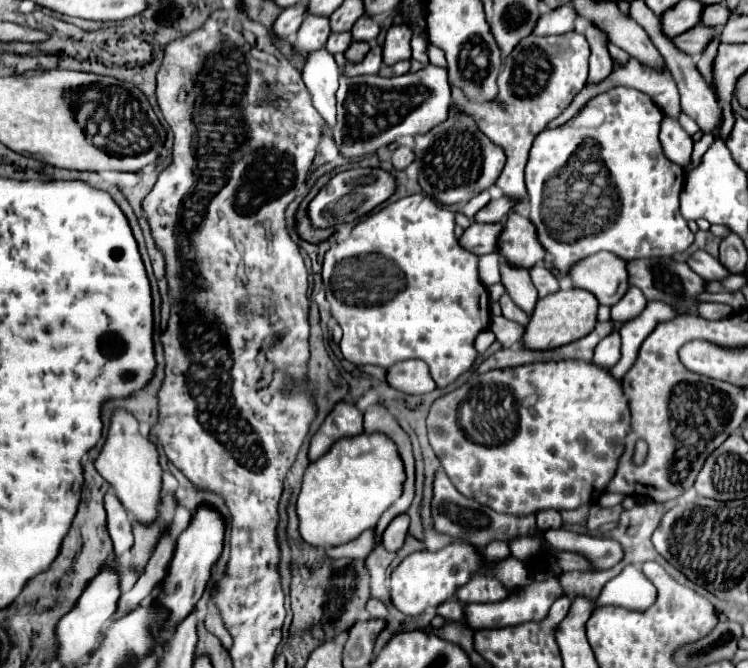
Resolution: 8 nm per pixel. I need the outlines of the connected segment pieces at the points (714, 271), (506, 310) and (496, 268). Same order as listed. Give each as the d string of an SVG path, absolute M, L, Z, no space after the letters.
M694 252L690 258L688 258L688 266L698 272L706 282L712 282L712 280L724 280L730 276L730 272L720 264L720 260L712 258L708 252Z
M504 294L504 296L500 298L500 306L502 306L502 316L504 316L504 318L508 318L508 320L512 320L512 322L518 322L518 324L522 324L522 326L528 324L528 316L510 300L508 294Z
M496 252L480 256L480 276L484 286L500 282L500 256Z

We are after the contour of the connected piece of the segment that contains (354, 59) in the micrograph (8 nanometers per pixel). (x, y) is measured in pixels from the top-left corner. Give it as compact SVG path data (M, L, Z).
M352 42L344 56L346 56L346 60L348 60L350 64L358 64L358 62L364 60L364 56L366 56L368 50L370 50L368 42Z

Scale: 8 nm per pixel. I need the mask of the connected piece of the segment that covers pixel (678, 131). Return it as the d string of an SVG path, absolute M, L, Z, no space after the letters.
M664 116L660 126L660 142L668 160L678 166L690 166L692 162L692 138L682 130L676 118Z

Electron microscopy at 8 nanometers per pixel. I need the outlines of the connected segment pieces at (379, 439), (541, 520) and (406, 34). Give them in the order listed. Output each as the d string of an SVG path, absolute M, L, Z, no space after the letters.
M358 434L354 438L340 438L322 458L310 462L306 468L302 490L298 496L298 518L300 518L300 534L312 546L338 546L346 544L368 528L374 528L380 516L402 496L406 474L402 466L402 458L398 458L398 448L386 434Z
M544 510L536 514L536 522L540 530L550 530L550 528L560 528L562 526L562 518L560 512L556 510Z
M392 24L386 32L384 62L394 64L398 60L410 60L410 40L414 32L408 24Z

